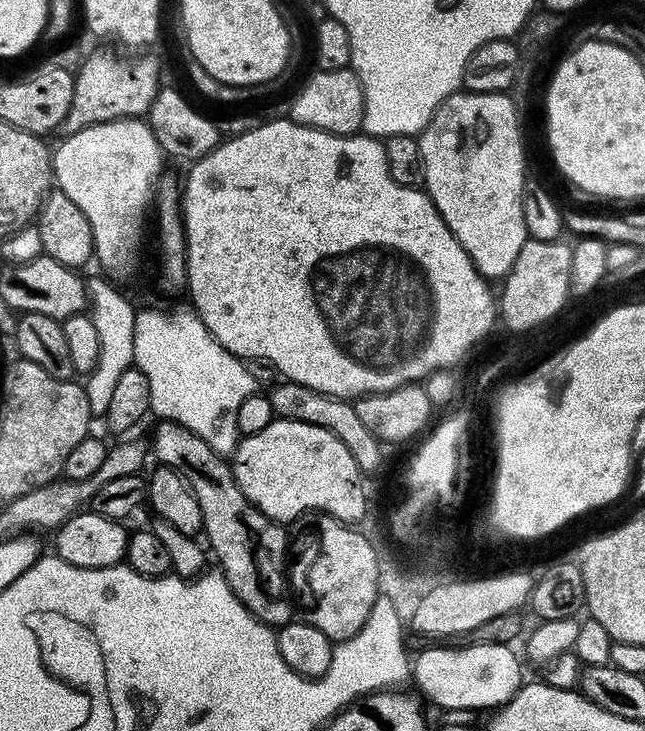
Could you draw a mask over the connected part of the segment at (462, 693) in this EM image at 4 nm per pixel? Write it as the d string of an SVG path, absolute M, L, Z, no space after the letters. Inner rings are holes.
M474 644L464 648L429 646L425 652L415 653L410 664L410 676L420 687L421 697L429 696L437 709L473 708L495 710L505 704L520 688L520 660L506 644Z

